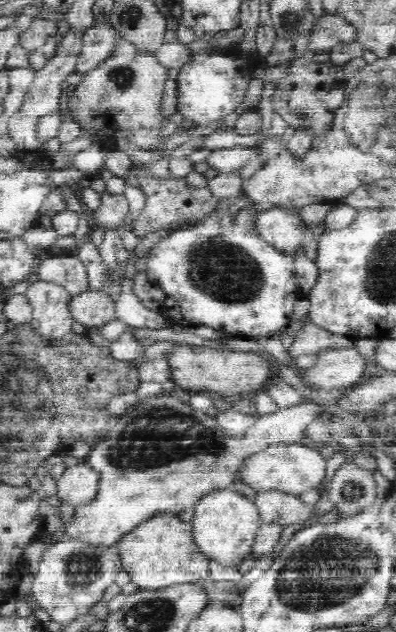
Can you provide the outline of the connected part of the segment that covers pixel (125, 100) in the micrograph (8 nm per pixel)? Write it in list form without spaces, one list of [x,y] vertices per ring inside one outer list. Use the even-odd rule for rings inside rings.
[[[121,38],[115,53],[96,69],[86,72],[82,84],[68,88],[67,113],[79,127],[78,138],[89,137],[106,151],[117,150],[119,138],[141,149],[155,151],[165,143],[161,127],[161,101],[169,68],[159,62],[157,53],[137,48]]]

